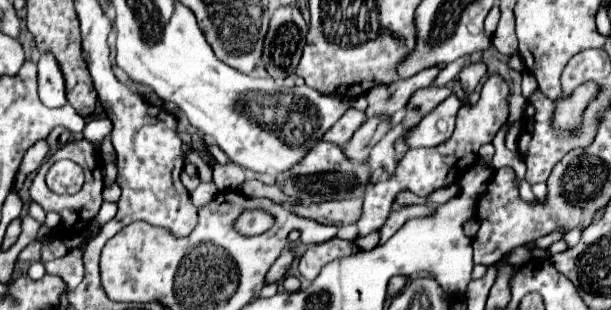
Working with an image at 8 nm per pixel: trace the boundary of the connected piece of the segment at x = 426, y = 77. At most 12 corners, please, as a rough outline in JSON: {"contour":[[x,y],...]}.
{"contour":[[424,68],[400,84],[372,88],[366,114],[390,114],[428,88],[438,68]]}

